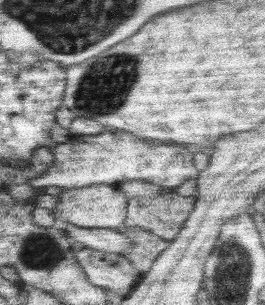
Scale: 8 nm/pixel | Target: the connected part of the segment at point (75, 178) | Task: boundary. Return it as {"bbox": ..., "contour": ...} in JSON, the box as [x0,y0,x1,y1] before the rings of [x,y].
{"bbox":[28,129,199,191],"contour":[[[105,129],[97,135],[74,136],[65,143],[54,144],[51,150],[54,156],[51,169],[28,181],[35,188],[44,189],[55,185],[64,190],[72,190],[96,184],[118,187],[122,182],[140,179],[165,191],[175,189],[182,182],[196,180],[199,176],[199,171],[192,162],[193,154],[188,152],[186,145],[146,140],[134,136],[132,132]]]}

